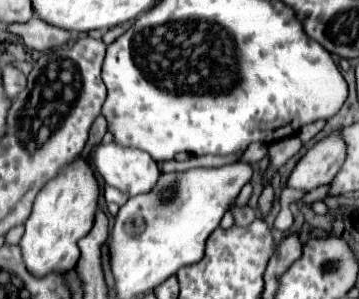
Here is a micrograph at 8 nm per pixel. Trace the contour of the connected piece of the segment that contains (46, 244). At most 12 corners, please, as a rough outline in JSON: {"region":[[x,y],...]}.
{"region":[[83,159],[39,191],[19,241],[33,277],[67,273],[91,231]]}

